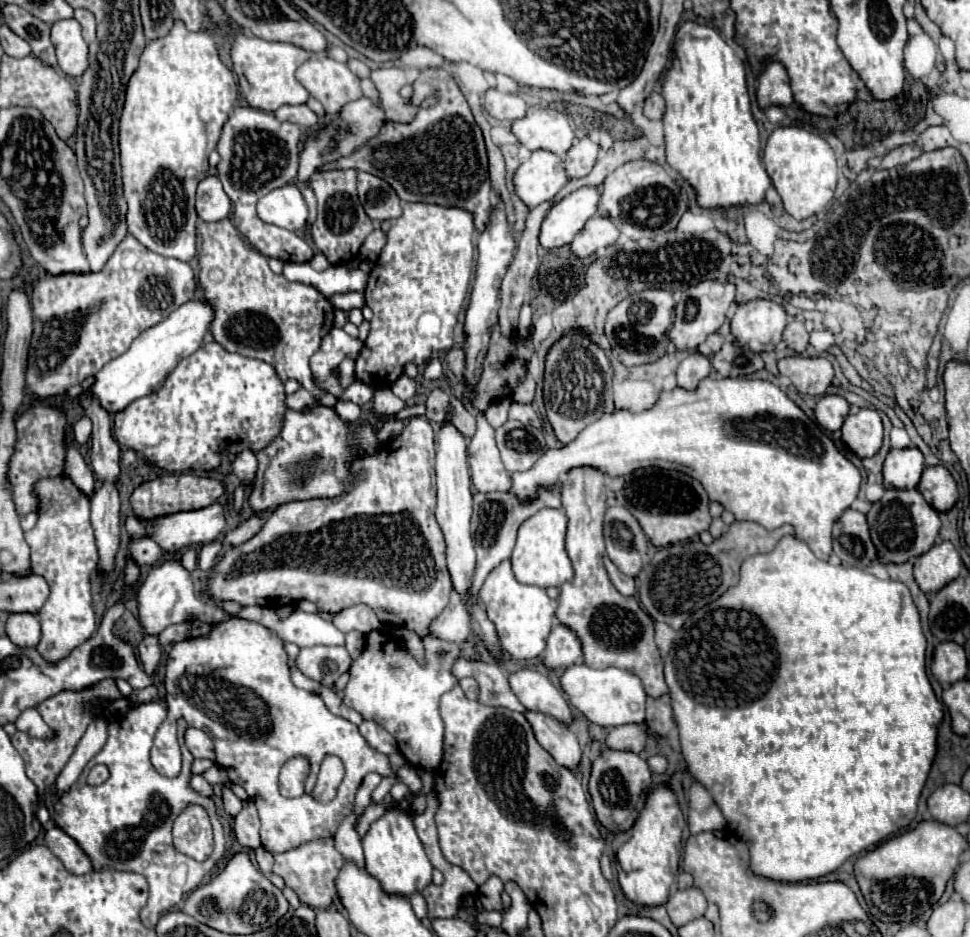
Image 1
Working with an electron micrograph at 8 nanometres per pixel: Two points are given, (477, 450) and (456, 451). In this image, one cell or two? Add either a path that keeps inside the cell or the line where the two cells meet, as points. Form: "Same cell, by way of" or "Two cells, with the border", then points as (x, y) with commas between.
Two cells, with the border (468, 440), (467, 463), (469, 466), (471, 485), (473, 485), (474, 490)

